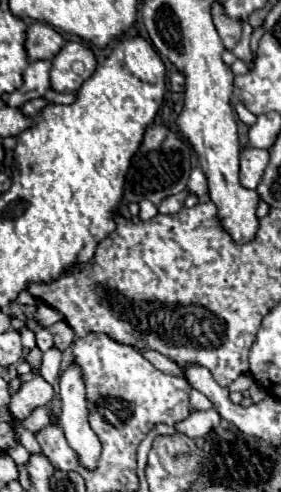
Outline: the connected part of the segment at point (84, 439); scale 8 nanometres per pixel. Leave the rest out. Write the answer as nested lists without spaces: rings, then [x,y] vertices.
[[[71,362],[59,378],[61,386],[61,416],[59,422],[65,430],[69,446],[77,452],[79,462],[87,468],[95,468],[101,454],[101,442],[87,422],[87,400],[85,400],[85,378],[81,366]]]

